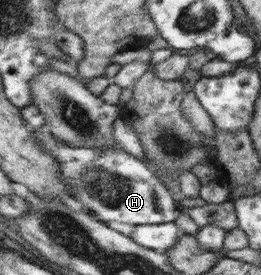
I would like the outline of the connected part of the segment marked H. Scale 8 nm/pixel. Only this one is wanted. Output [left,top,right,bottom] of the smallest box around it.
[35,127,184,226]

